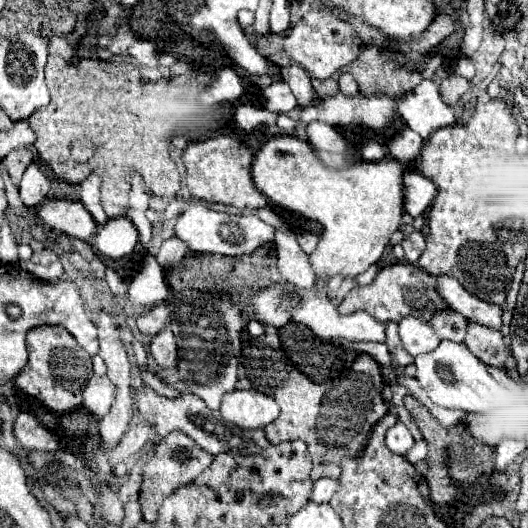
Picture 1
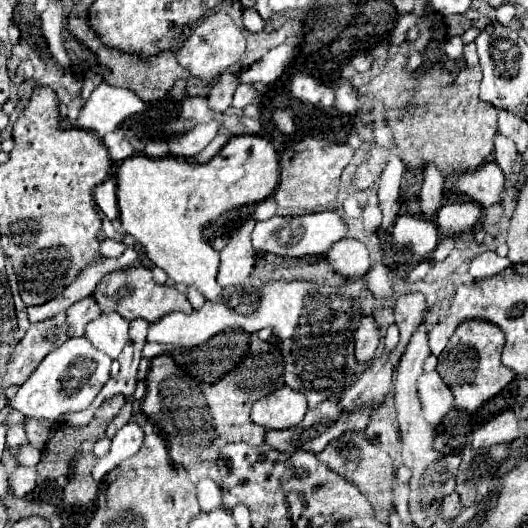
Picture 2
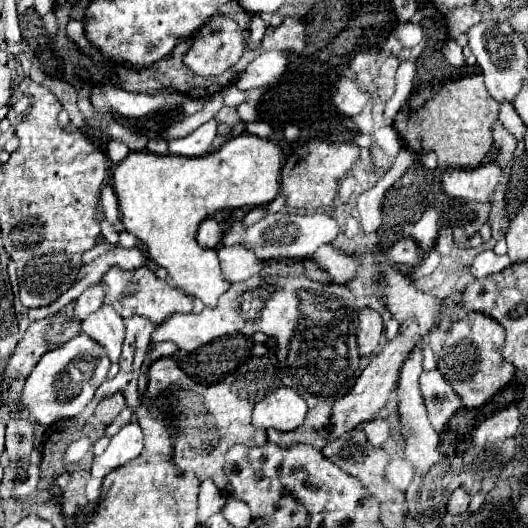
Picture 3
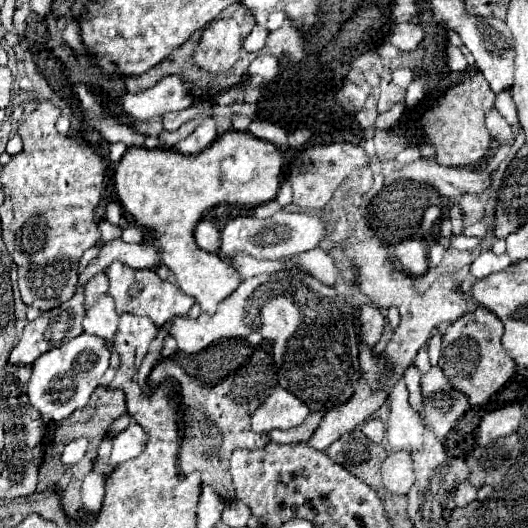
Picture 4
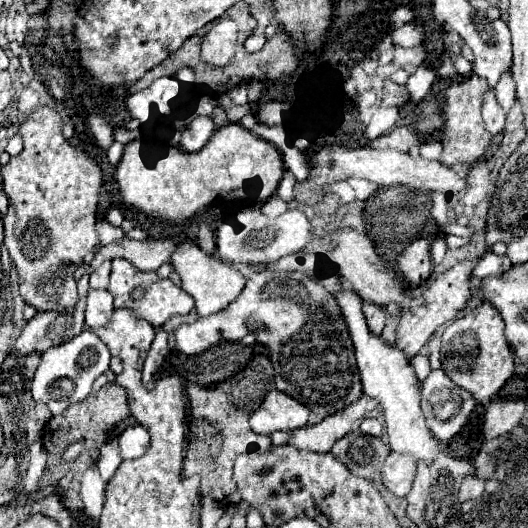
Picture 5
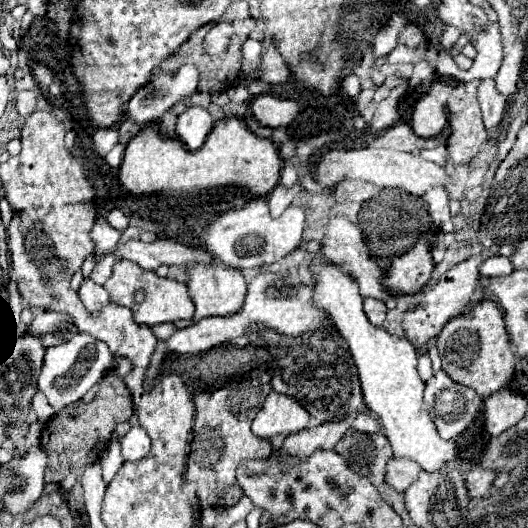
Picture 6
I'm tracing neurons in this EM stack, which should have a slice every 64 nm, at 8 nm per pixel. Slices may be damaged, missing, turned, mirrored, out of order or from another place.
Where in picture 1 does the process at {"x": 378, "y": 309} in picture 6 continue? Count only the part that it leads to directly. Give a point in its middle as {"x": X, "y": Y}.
{"x": 163, "y": 345}

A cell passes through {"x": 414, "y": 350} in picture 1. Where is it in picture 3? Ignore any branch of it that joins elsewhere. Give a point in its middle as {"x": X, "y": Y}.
{"x": 105, "y": 326}

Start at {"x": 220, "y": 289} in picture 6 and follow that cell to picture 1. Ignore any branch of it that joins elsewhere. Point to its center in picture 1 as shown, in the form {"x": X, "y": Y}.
{"x": 361, "y": 206}

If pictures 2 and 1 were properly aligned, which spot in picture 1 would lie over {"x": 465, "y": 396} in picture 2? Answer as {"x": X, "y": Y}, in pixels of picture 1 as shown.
{"x": 62, "y": 396}

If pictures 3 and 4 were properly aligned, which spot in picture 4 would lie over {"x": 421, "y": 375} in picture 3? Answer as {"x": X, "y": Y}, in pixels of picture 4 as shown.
{"x": 421, "y": 375}

